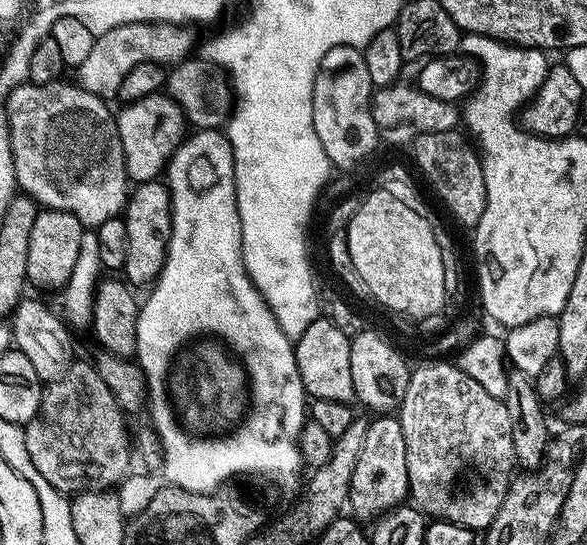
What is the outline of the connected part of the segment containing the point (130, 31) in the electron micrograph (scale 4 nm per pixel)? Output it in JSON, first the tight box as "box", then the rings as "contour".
{"box":[75,20,194,99],"contour":[[[140,20],[98,34],[91,44],[91,53],[83,59],[83,64],[75,67],[76,85],[82,86],[87,92],[100,98],[116,99],[119,84],[123,84],[123,76],[127,76],[127,72],[131,72],[135,64],[159,62],[169,68],[190,57],[194,53],[193,34],[188,29],[192,30],[188,25],[175,22]]]}

